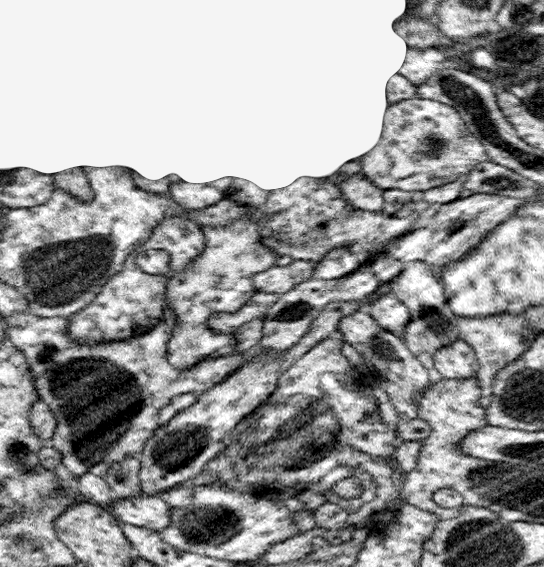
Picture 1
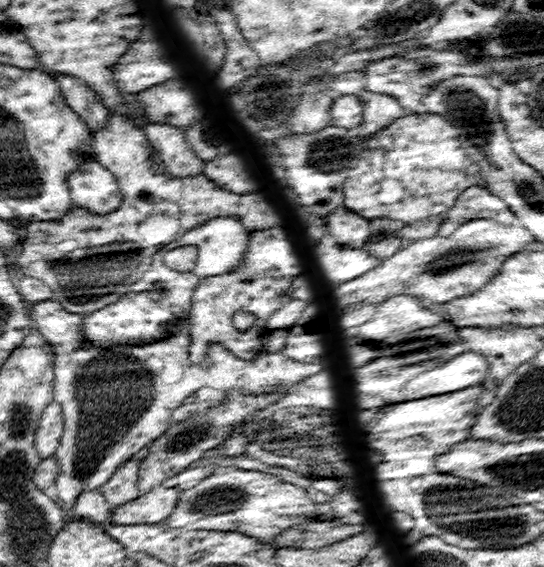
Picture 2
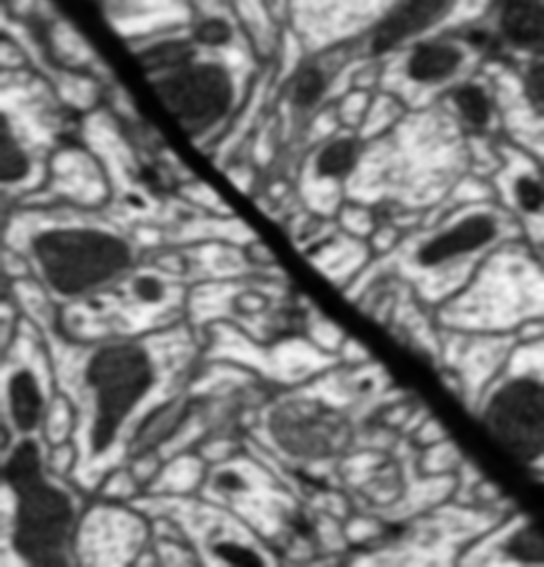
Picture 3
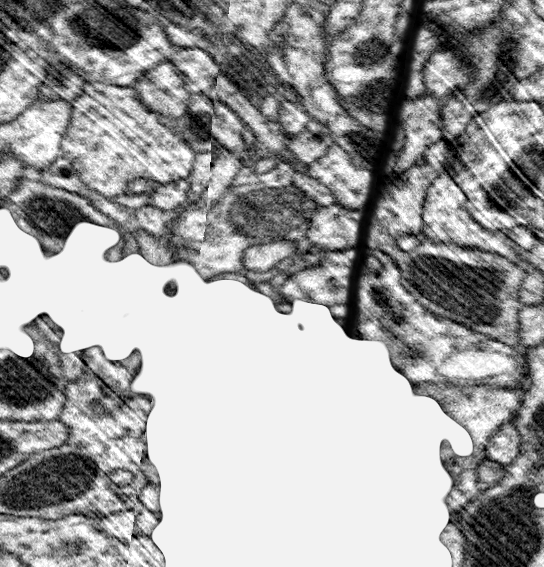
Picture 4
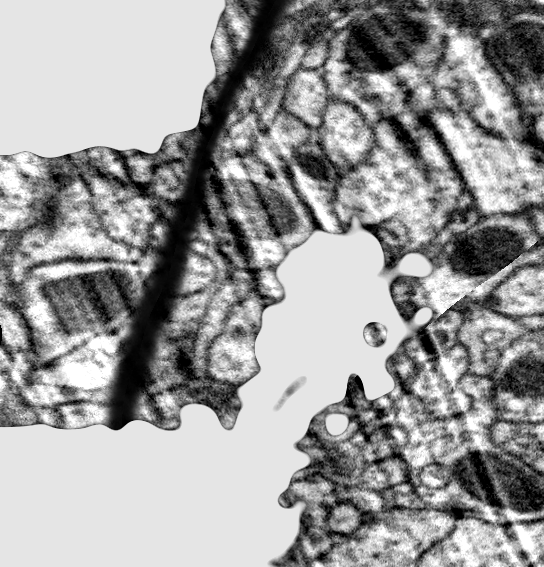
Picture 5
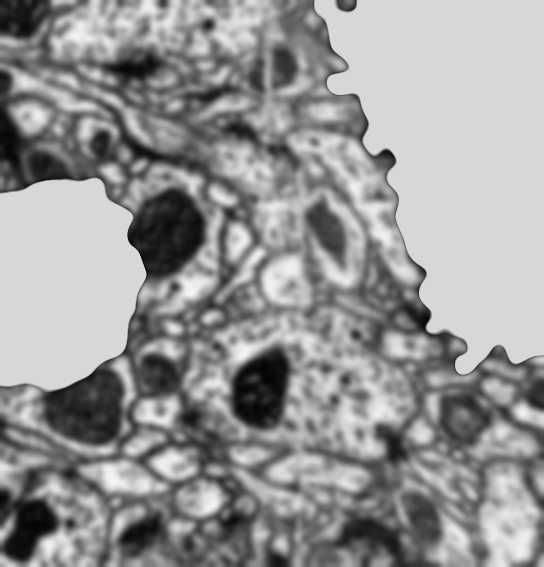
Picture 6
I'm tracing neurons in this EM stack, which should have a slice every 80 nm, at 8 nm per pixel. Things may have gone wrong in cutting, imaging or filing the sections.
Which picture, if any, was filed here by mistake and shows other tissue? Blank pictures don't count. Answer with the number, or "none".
6

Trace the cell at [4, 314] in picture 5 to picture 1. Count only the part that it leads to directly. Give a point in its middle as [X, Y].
[102, 400]

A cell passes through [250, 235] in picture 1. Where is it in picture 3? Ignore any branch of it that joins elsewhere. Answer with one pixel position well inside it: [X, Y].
[212, 301]

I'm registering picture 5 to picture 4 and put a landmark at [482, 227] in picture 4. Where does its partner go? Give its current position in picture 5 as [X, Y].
[35, 232]

